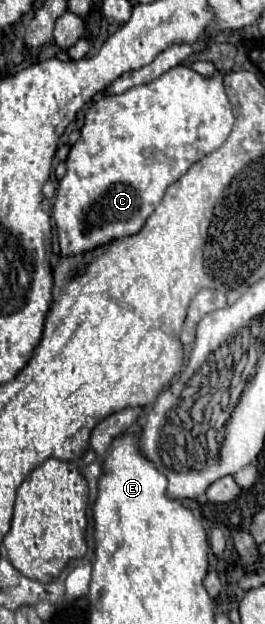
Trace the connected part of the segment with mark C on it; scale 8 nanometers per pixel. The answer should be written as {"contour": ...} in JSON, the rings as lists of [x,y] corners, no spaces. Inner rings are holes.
{"contour":[[[179,65],[151,83],[131,87],[119,95],[101,95],[91,103],[81,127],[81,137],[69,151],[67,173],[57,185],[53,205],[53,219],[63,257],[81,255],[115,239],[139,233],[157,203],[161,203],[169,183],[175,183],[197,159],[225,143],[235,117],[221,79],[223,73],[201,77],[193,69]]]}

